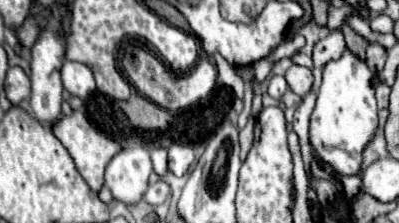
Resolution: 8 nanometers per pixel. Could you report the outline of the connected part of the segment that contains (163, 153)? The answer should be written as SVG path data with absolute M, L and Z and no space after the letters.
M163 148L151 150L151 164L159 176L165 176L167 174L167 150Z

